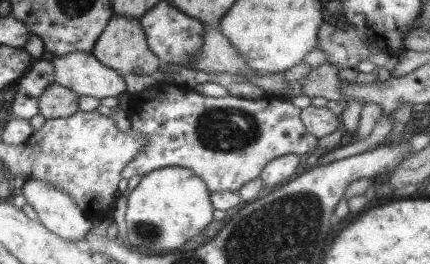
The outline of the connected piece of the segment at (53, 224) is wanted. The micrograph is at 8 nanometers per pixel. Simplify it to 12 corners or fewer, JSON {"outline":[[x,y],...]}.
{"outline":[[36,179],[22,191],[39,222],[76,243],[93,221],[66,192]]}

